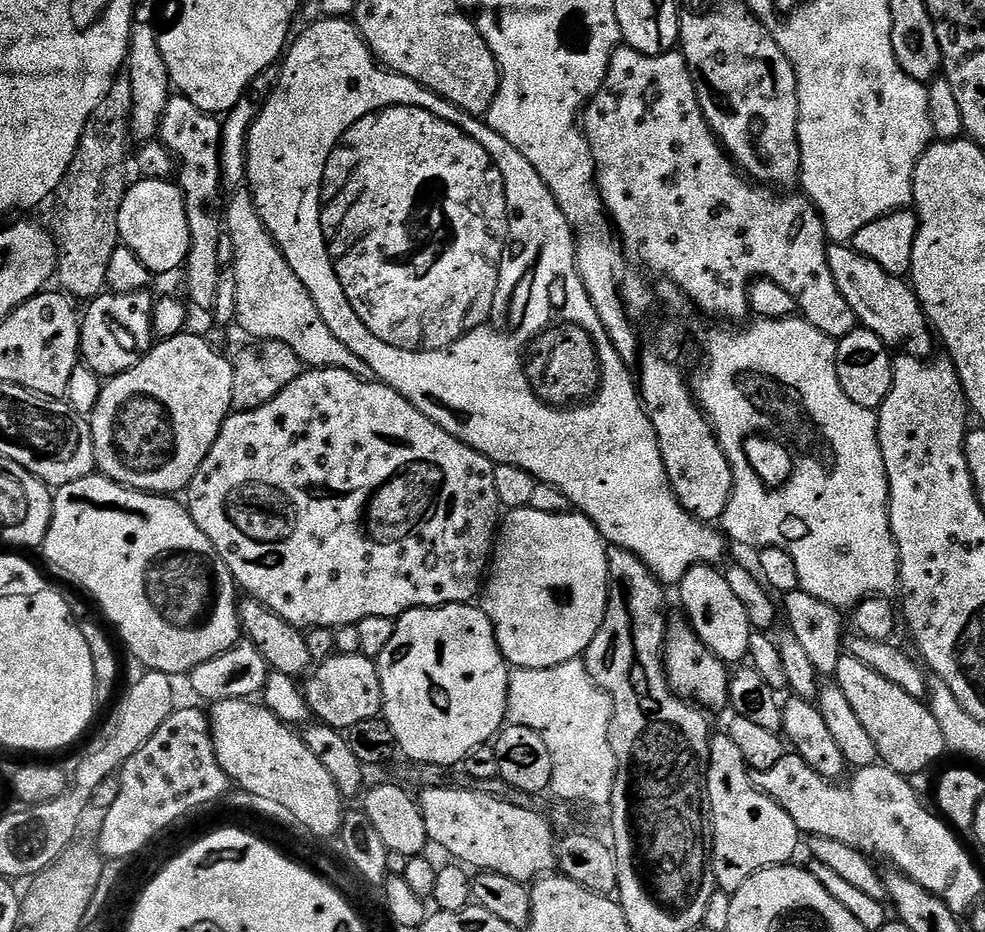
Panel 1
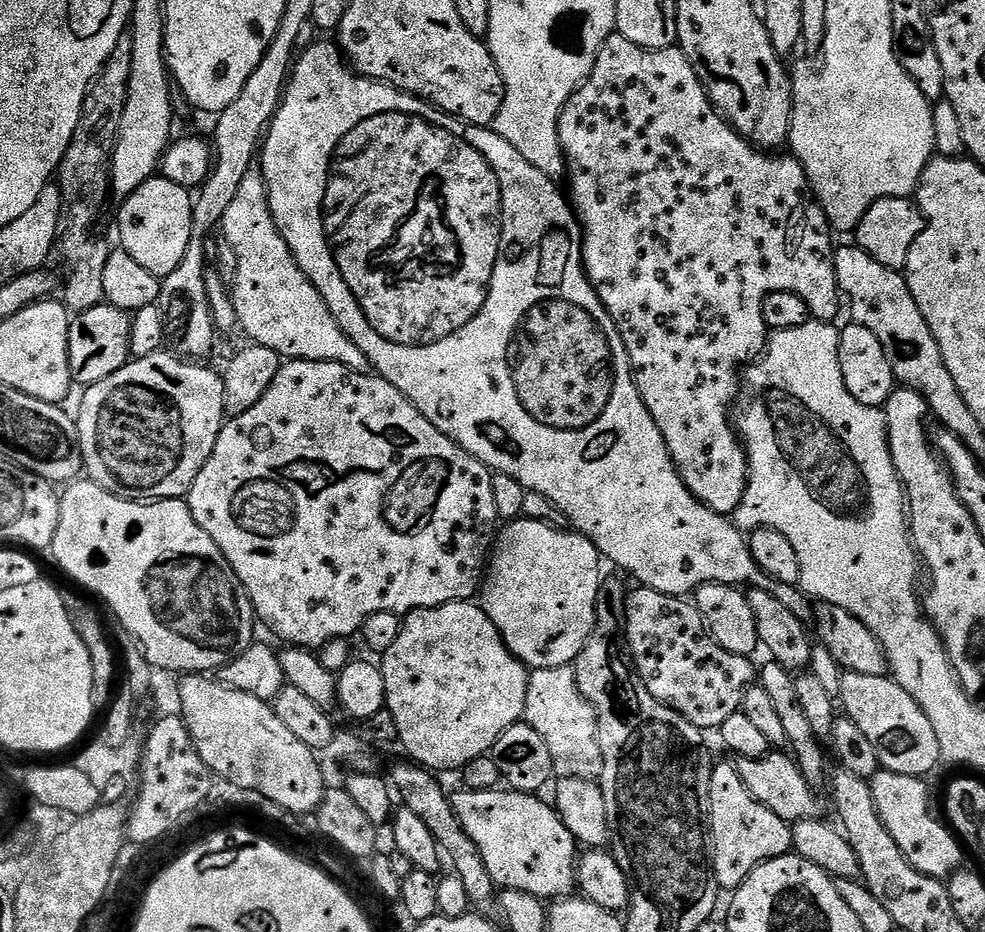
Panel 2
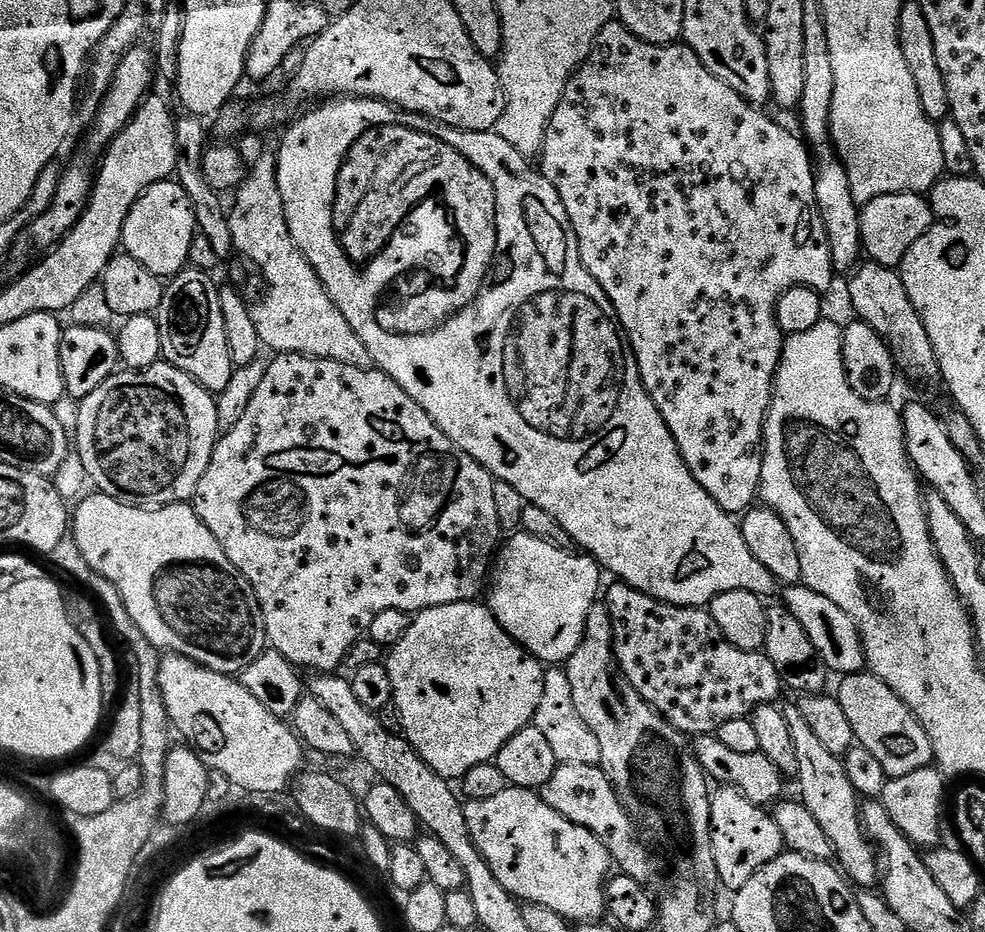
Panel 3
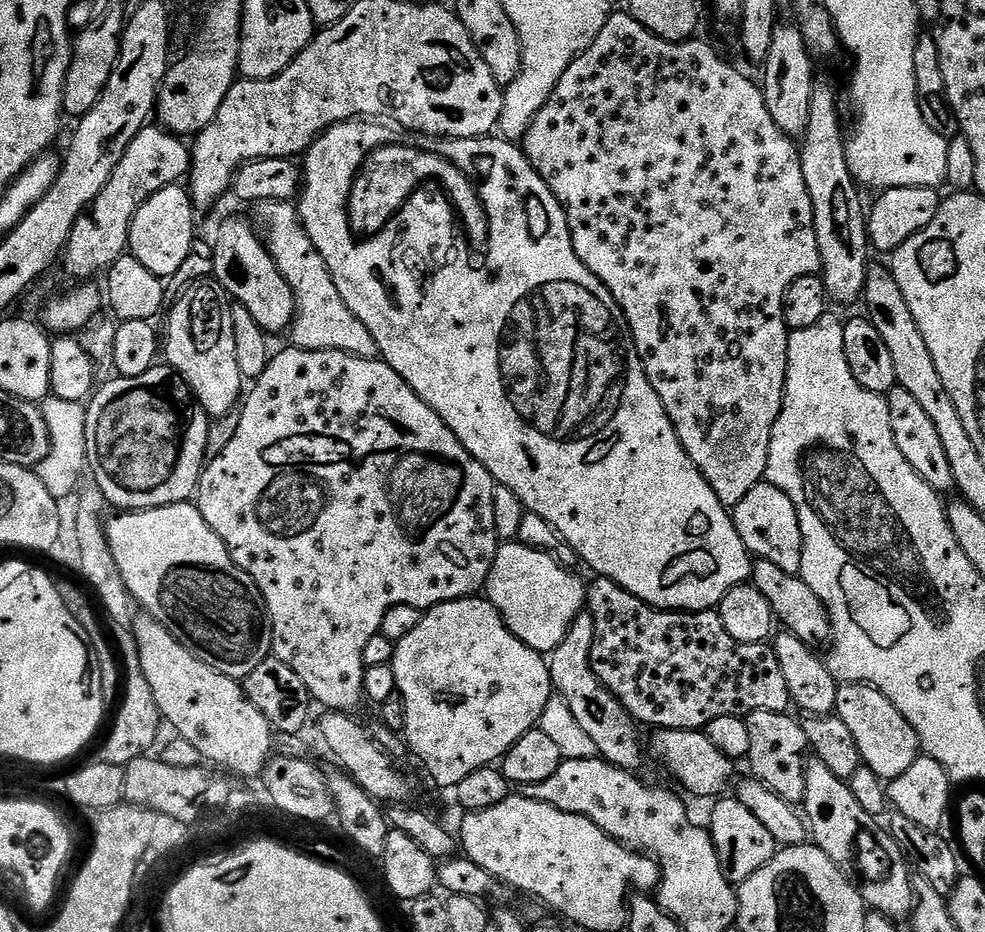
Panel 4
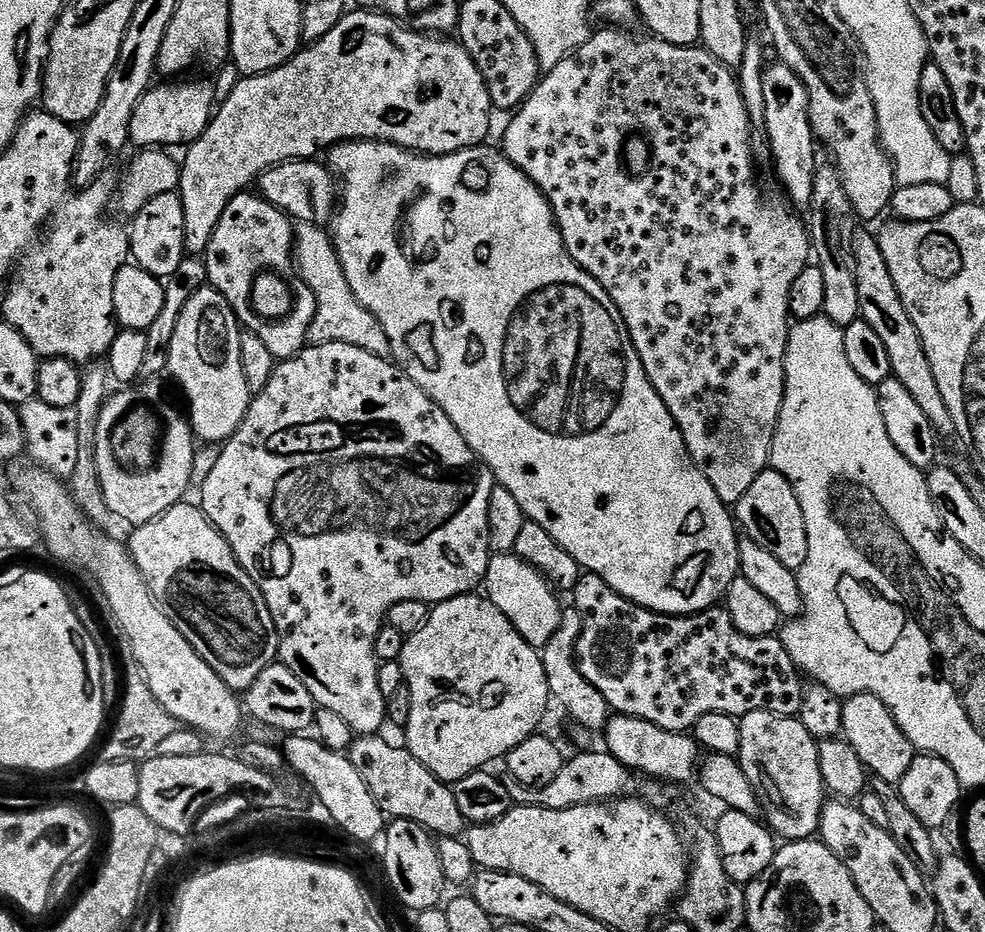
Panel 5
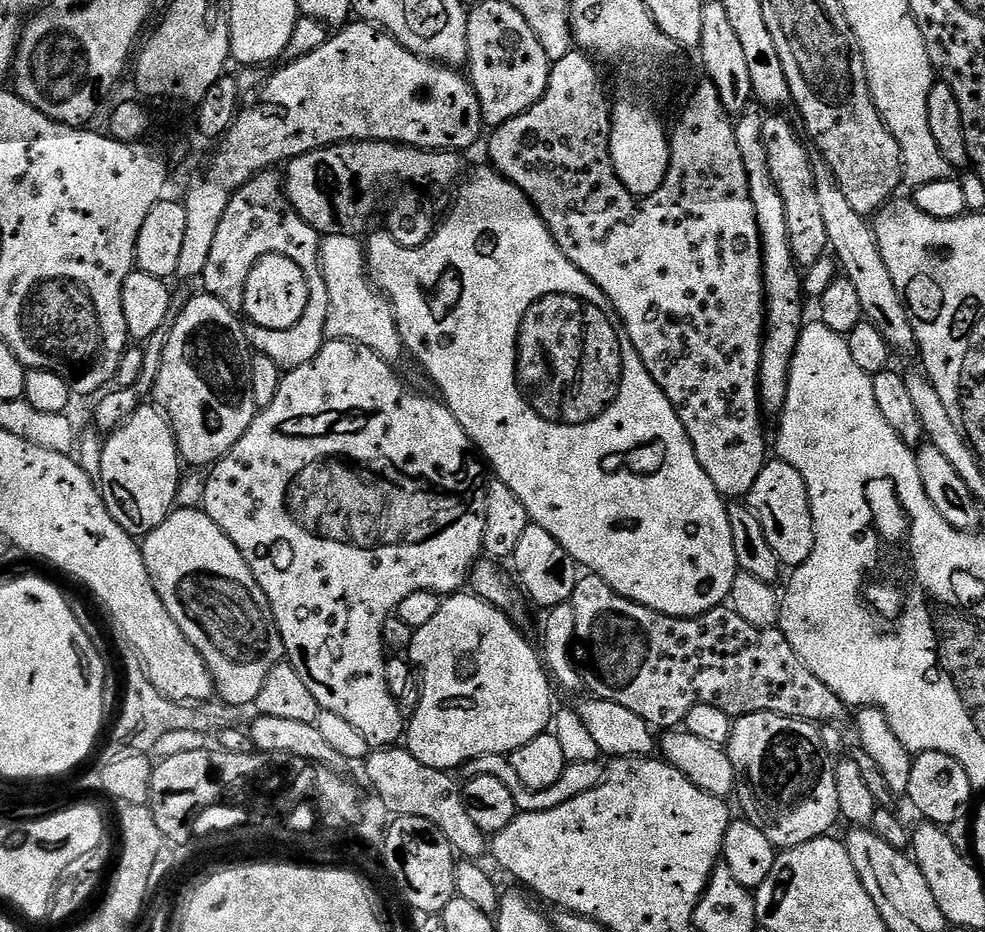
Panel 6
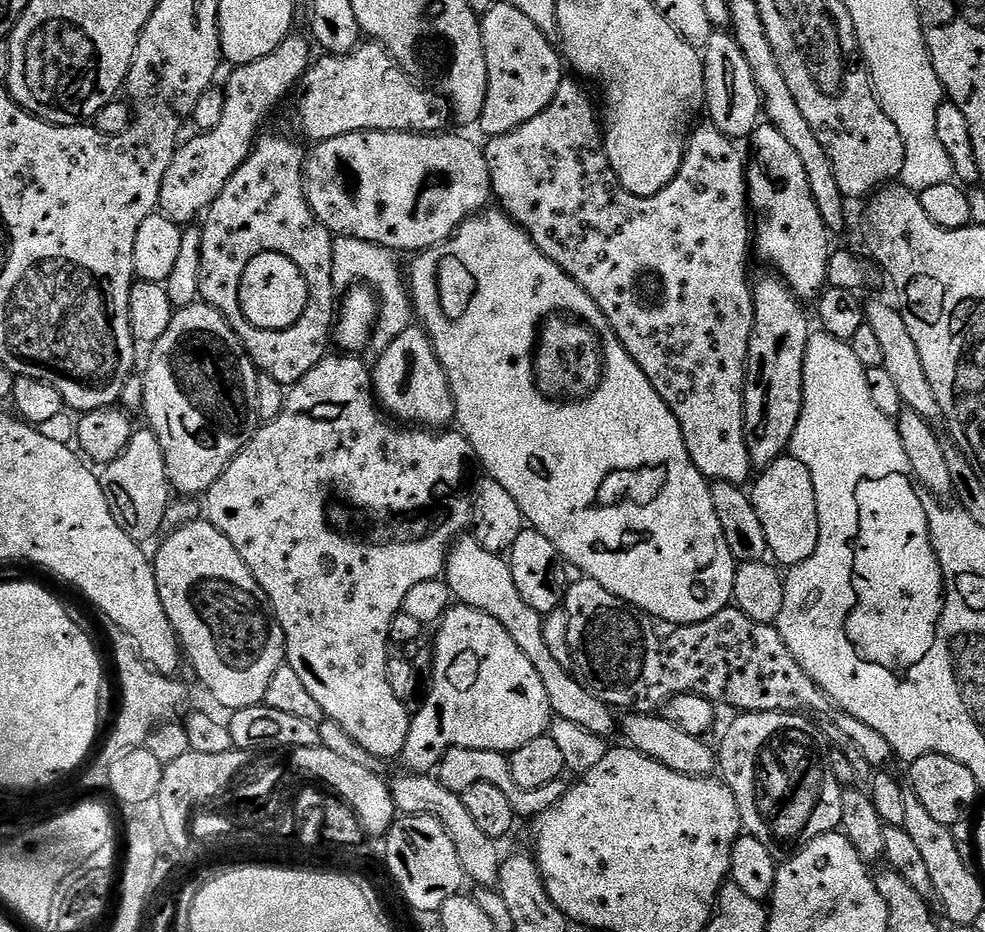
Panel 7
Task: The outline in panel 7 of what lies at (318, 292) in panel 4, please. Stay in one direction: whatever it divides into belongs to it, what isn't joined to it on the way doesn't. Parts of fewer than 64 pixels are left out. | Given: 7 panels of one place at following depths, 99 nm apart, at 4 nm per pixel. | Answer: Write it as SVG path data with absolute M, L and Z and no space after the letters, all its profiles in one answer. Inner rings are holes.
M336 236L332 241L334 254L334 270L332 281L337 293L347 293L348 289L360 285L373 289L378 297L380 314L374 329L371 347L377 353L385 352L394 338L402 334L414 324L414 305L406 272L400 269L401 257L391 248L383 248L381 244L366 242L353 236Z

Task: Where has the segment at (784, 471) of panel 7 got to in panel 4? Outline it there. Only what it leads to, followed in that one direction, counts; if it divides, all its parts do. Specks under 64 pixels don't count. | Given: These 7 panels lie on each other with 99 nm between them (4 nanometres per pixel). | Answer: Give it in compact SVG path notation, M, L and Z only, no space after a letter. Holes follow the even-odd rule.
M762 482L738 502L738 506L730 512L734 526L756 560L774 562L786 574L799 576L802 570L802 526L798 526L798 510L794 510L794 502L778 490L778 486Z

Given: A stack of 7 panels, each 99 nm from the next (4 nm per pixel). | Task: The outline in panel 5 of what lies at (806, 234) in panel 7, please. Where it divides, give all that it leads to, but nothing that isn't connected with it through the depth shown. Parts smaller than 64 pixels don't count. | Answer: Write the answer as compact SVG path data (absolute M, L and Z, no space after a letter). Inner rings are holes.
M783 62L775 63L769 63L764 70L762 94L766 98L766 114L763 131L768 132L768 144L772 147L773 158L776 159L776 176L780 179L781 186L788 191L787 199L793 205L808 206L812 202L818 167L818 141L808 117L808 88L790 66Z

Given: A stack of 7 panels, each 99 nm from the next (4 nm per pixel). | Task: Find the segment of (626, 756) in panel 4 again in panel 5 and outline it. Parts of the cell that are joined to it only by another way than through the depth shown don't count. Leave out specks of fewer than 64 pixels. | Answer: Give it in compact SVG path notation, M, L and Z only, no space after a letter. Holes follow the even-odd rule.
M575 606L565 607L560 613L558 630L554 630L554 638L550 638L550 642L546 642L546 646L542 649L548 695L555 703L557 700L564 707L569 721L586 726L594 734L600 734L608 725L610 709L606 698L602 698L602 694L598 694L598 690L590 686L590 682L586 682L579 666L576 665L576 647L581 634L582 614Z

